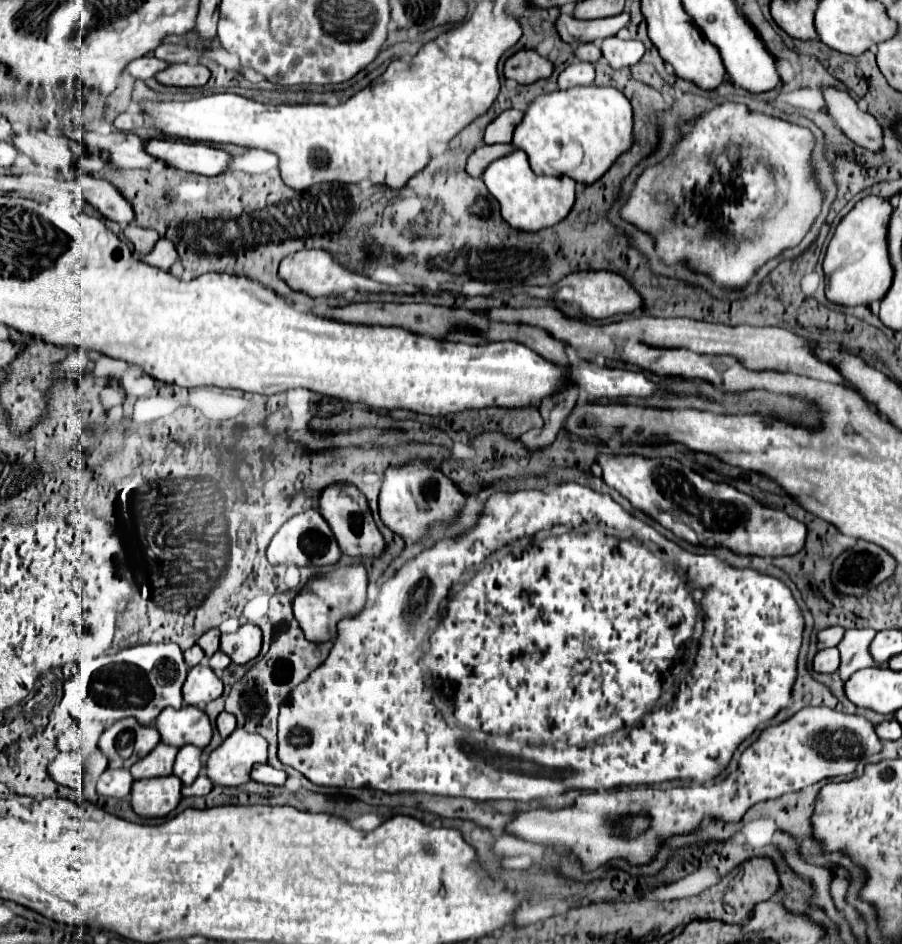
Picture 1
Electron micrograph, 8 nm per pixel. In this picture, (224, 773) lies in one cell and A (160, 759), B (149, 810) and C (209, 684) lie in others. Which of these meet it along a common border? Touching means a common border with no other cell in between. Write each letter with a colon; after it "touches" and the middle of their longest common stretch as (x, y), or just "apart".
A: apart
B: apart
C: apart

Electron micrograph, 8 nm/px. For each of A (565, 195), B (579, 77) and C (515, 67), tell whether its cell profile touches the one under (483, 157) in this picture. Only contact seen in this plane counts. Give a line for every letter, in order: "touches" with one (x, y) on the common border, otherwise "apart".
A: touches (494, 160)
B: apart
C: apart

